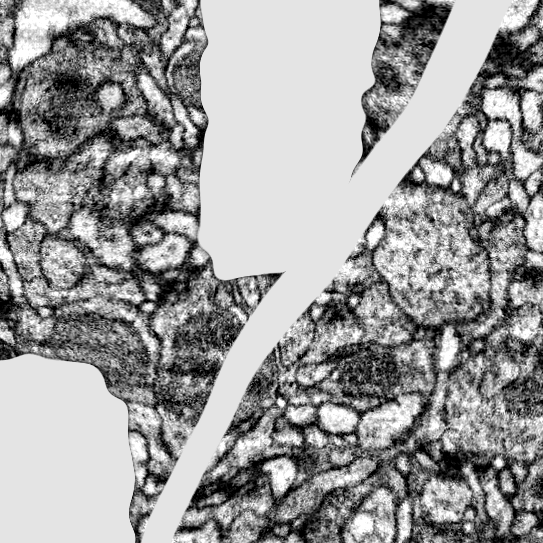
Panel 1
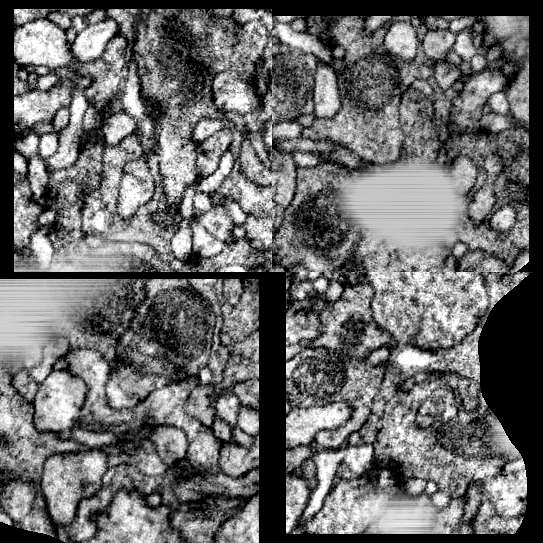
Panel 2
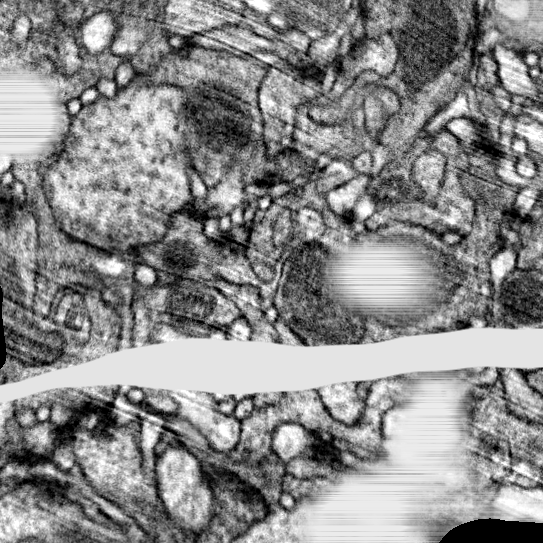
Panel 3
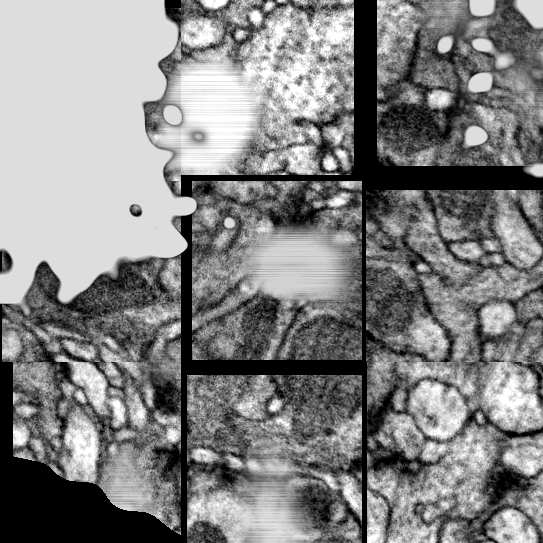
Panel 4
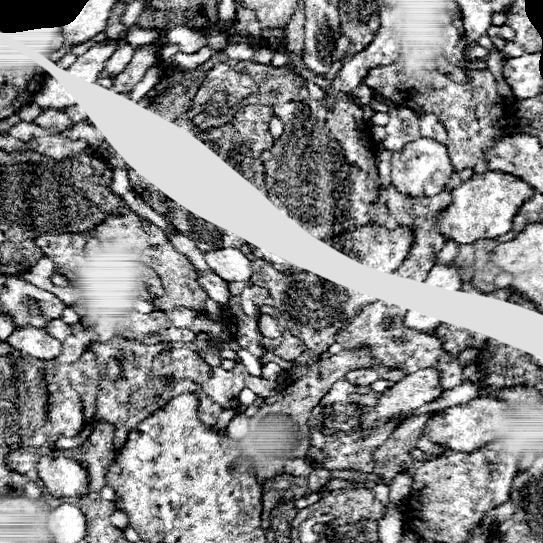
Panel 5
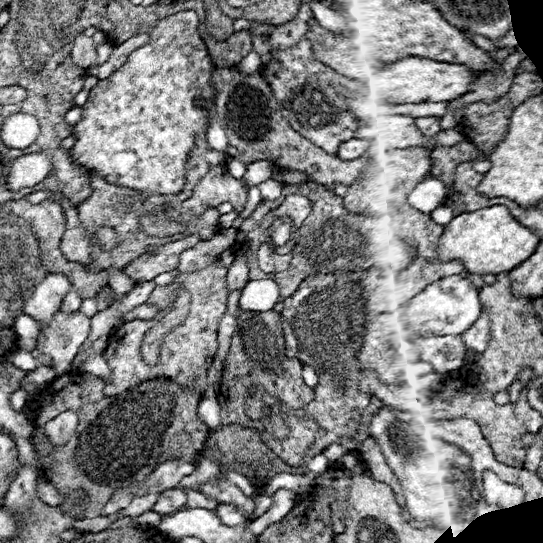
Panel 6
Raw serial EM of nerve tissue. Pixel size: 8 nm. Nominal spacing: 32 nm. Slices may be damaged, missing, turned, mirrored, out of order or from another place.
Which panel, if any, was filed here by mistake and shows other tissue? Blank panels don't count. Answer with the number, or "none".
none

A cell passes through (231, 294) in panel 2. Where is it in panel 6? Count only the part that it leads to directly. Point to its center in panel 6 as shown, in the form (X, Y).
(283, 234)

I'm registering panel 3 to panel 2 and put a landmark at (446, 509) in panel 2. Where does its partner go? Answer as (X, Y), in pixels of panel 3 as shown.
(18, 428)

